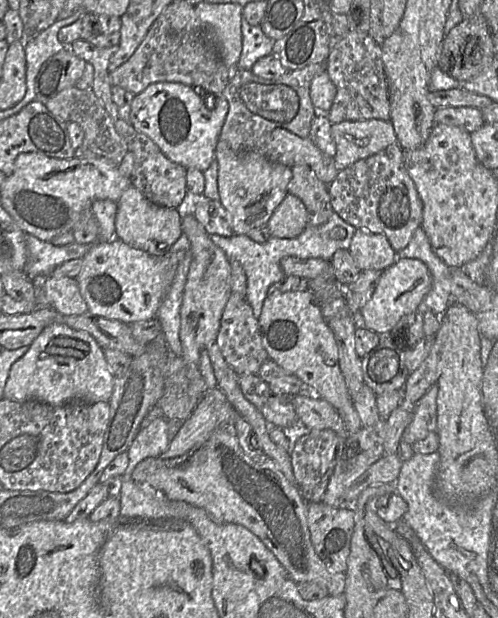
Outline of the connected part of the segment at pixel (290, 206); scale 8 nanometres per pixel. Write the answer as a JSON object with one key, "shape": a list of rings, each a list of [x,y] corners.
{"shape":[[[287,194],[267,222],[270,235],[292,239],[299,236],[307,226],[307,209],[295,195]]]}

